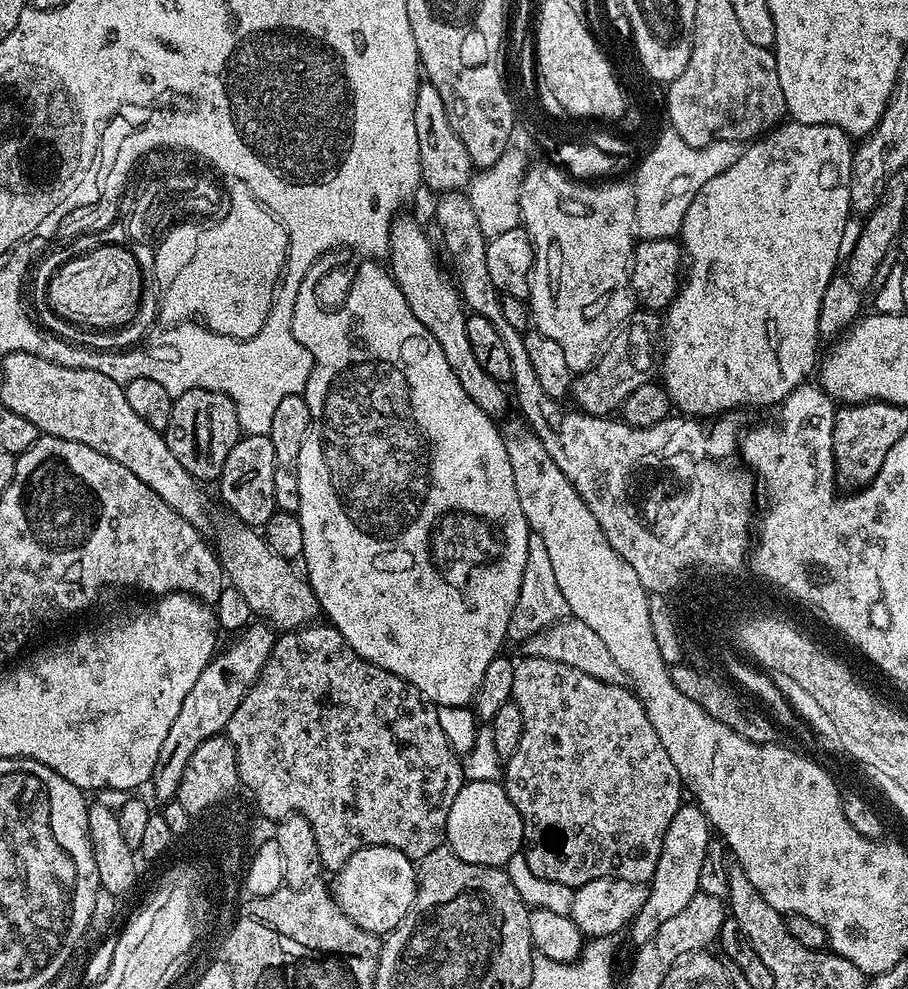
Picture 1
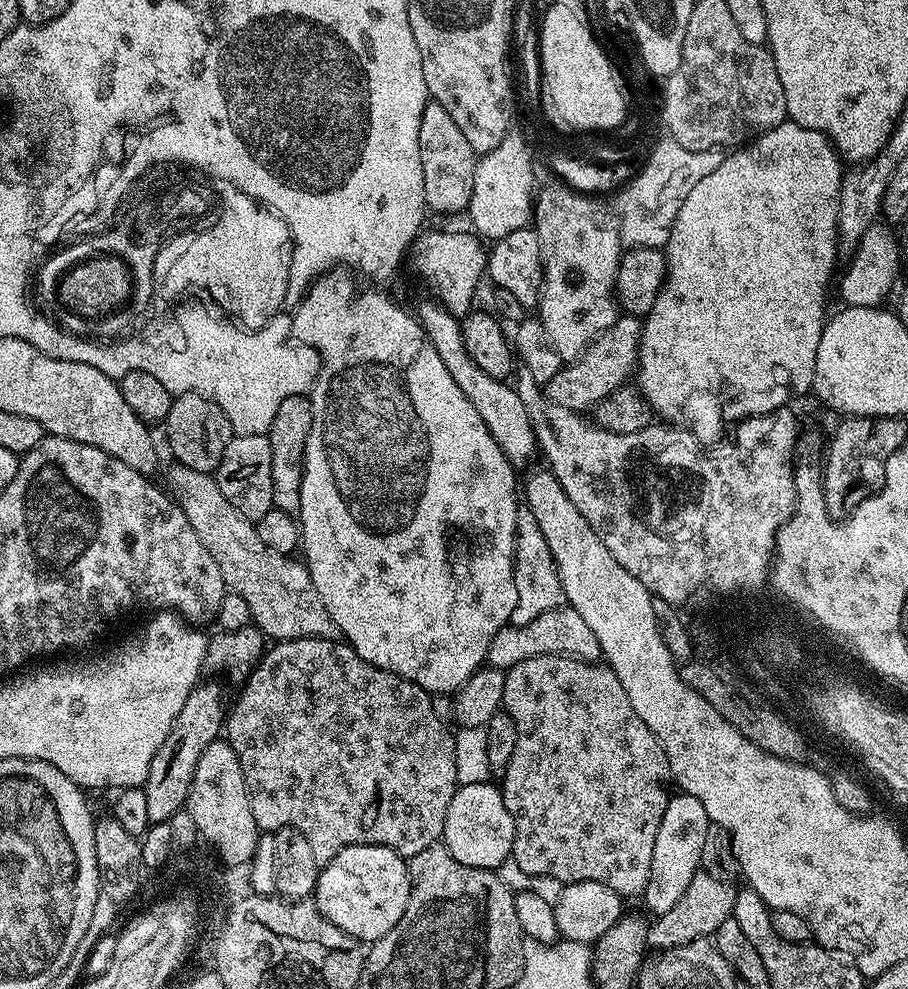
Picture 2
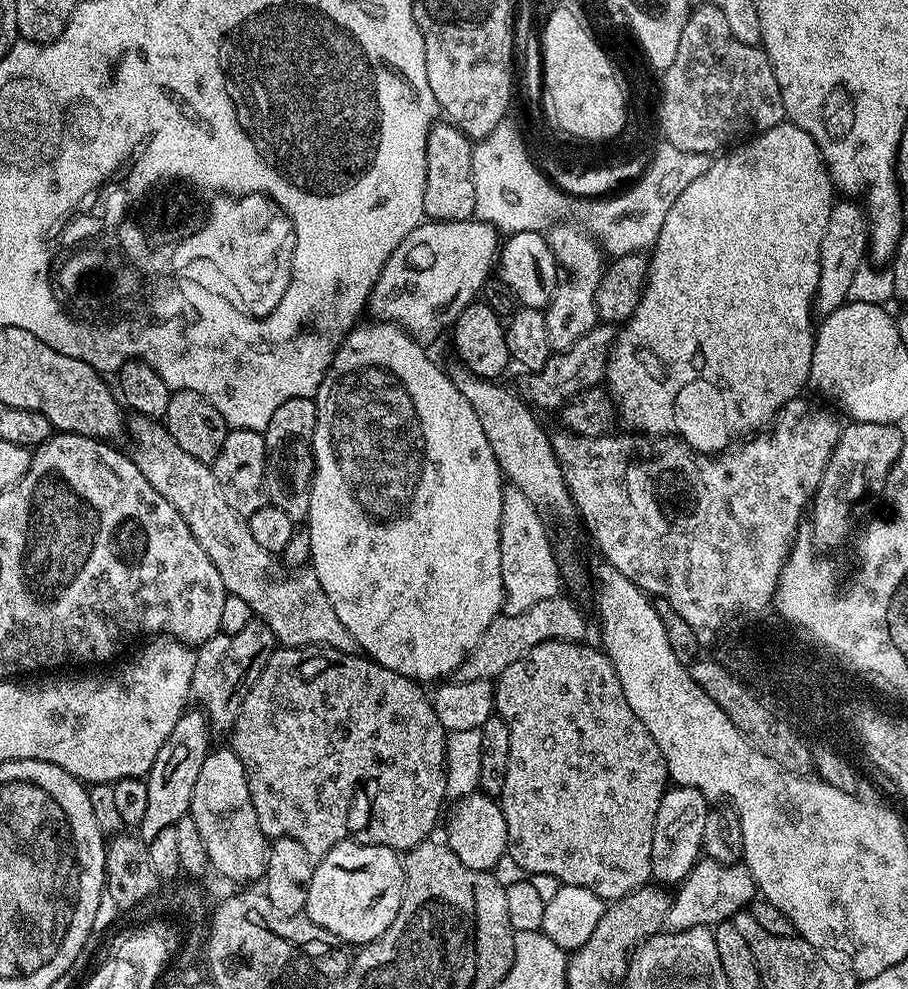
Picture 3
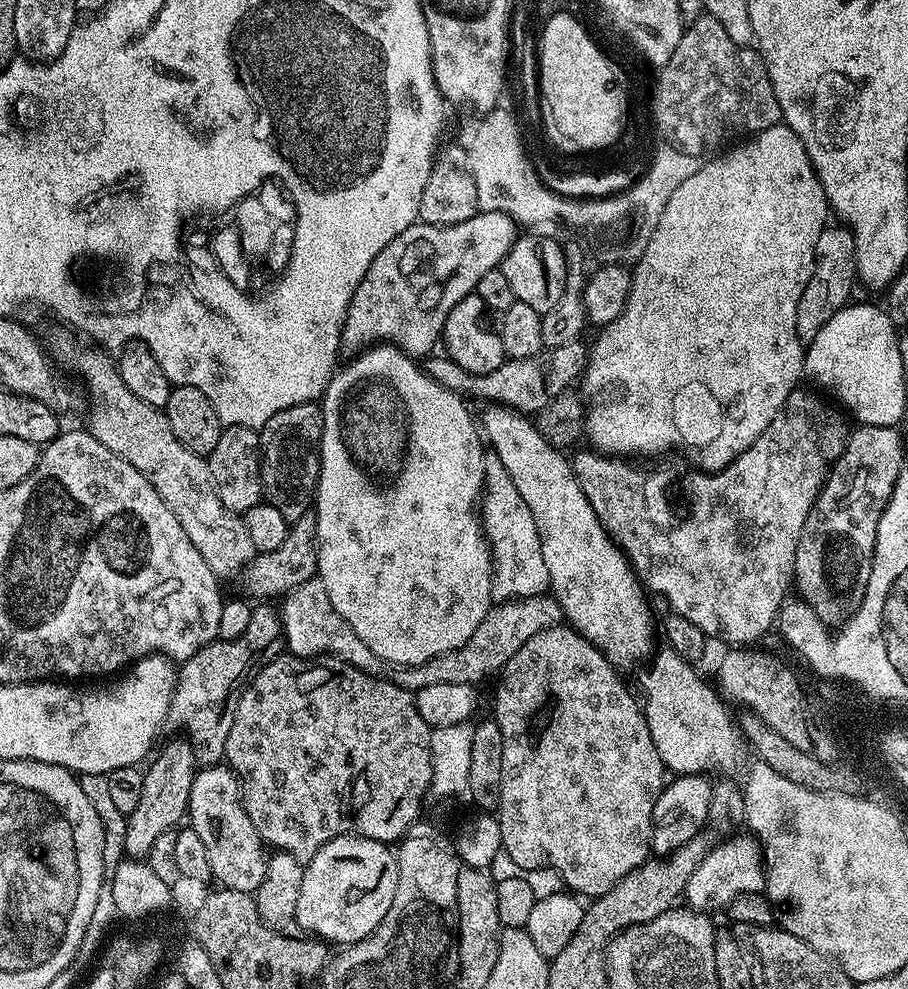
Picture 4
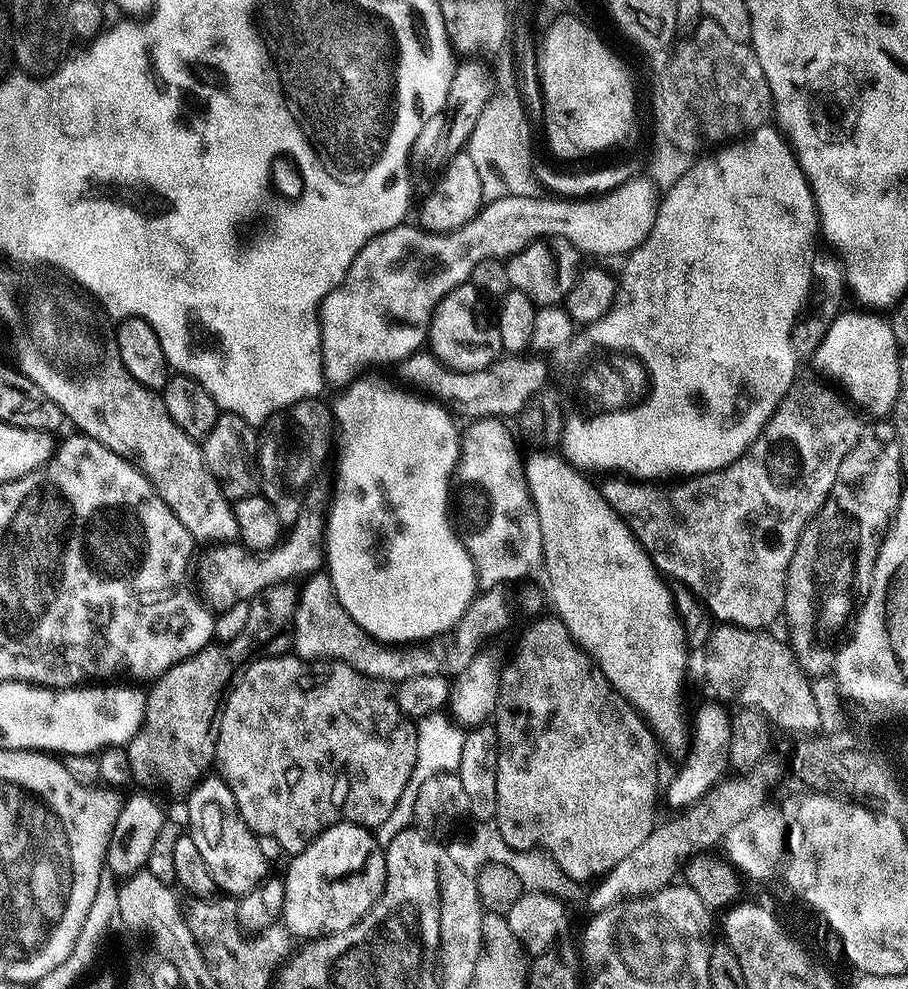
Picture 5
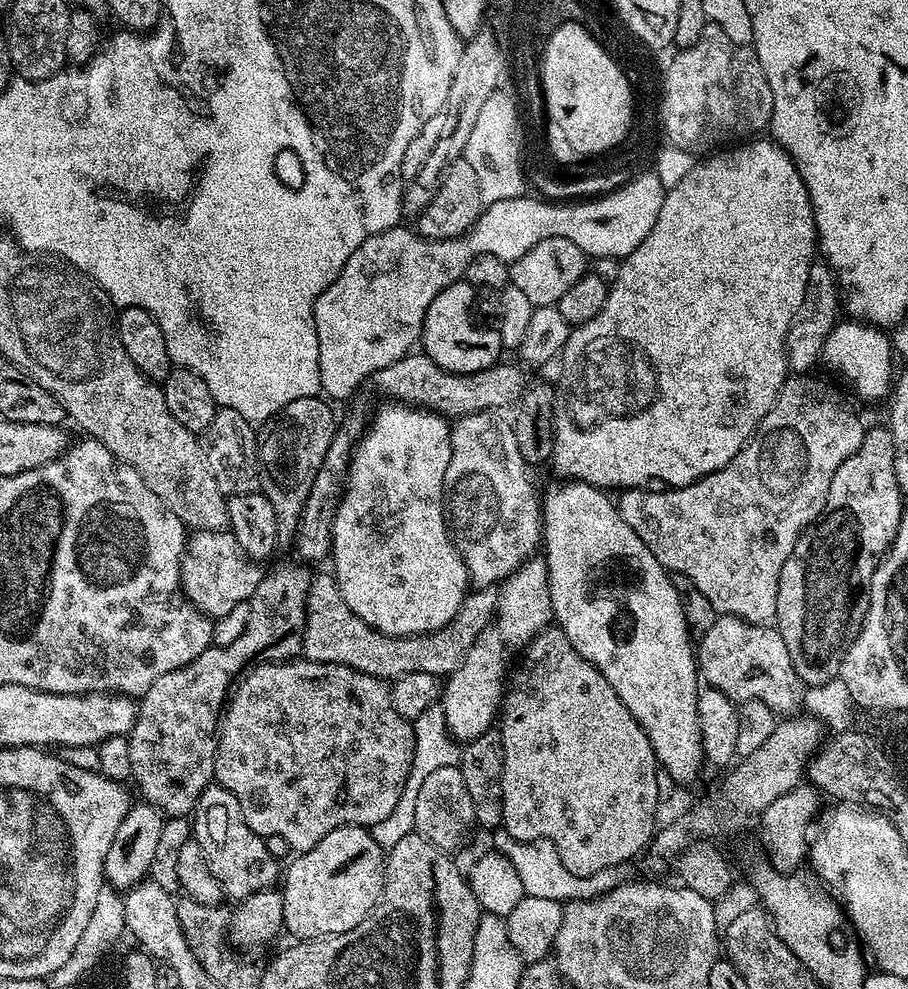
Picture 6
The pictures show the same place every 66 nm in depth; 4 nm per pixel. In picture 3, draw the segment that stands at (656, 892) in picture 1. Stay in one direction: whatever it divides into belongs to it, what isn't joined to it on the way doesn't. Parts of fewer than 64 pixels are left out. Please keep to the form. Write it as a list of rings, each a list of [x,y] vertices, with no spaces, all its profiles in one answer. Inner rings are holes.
[[[675,785],[667,789],[658,806],[651,844],[651,868],[653,879],[664,886],[680,884],[701,857],[704,827],[710,802],[700,790]]]

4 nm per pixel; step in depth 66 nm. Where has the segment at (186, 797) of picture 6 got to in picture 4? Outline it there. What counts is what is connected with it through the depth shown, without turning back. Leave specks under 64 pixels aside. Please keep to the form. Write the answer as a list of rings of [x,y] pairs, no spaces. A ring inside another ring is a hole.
[[[260,602],[260,603],[264,603],[264,604],[259,605],[257,603],[255,607],[253,607],[252,613],[250,614],[250,622],[246,626],[246,630],[242,630],[242,634],[238,634],[238,638],[234,638],[233,640],[222,640],[217,638],[213,640],[211,644],[207,644],[206,647],[204,647],[202,650],[198,650],[188,660],[183,661],[183,663],[179,665],[179,668],[176,674],[176,689],[172,691],[172,701],[170,702],[170,706],[168,707],[168,720],[171,721],[171,723],[173,722],[176,723],[177,726],[180,728],[185,728],[185,730],[189,732],[189,734],[187,733],[187,735],[190,737],[190,743],[193,749],[195,749],[195,751],[199,753],[201,757],[209,756],[207,759],[212,762],[219,761],[224,754],[224,743],[226,742],[226,731],[222,727],[222,721],[225,719],[225,716],[226,716],[226,708],[224,712],[224,703],[227,702],[228,695],[230,695],[232,692],[232,687],[234,687],[235,684],[238,683],[240,679],[242,679],[241,681],[245,679],[244,671],[247,670],[248,663],[250,663],[251,660],[254,659],[255,656],[259,654],[259,652],[266,651],[267,648],[270,647],[271,644],[275,642],[275,640],[279,641],[282,636],[279,611],[277,611],[275,607],[271,608],[271,606],[268,605],[271,603],[268,603],[268,602]]]

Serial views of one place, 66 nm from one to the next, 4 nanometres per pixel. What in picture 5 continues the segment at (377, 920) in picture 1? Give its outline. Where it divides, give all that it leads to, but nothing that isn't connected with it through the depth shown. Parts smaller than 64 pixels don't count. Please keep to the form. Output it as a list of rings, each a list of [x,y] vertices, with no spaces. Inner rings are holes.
[[[345,822],[330,826],[289,860],[292,861],[288,864],[288,874],[284,874],[282,878],[284,882],[282,924],[293,937],[319,938],[346,930],[357,924],[376,905],[384,892],[387,876],[384,848],[365,825]]]

